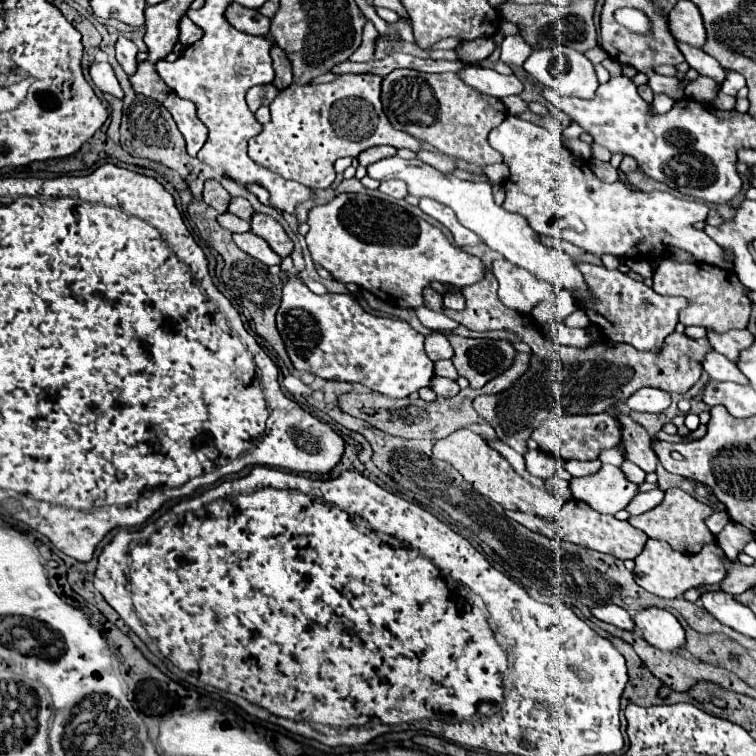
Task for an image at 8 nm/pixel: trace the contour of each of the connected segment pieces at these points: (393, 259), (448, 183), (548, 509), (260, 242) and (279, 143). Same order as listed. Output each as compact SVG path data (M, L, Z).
M339 194L331 202L311 208L307 222L311 228L305 240L315 264L331 272L333 280L357 284L399 308L425 306L423 290L435 280L467 286L479 282L485 274L485 264L453 246L441 230L397 204L367 194Z
M393 156L393 158L383 158L371 166L367 166L367 172L371 178L375 180L391 180L391 178L399 178L399 180L405 180L407 188L409 188L409 194L413 196L419 196L419 198L433 198L445 206L449 206L459 222L473 230L483 244L487 244L491 250L503 254L505 260L529 270L531 274L535 274L537 278L541 280L547 280L551 282L553 286L559 286L563 290L571 290L575 288L585 300L593 300L585 282L583 282L583 276L581 272L577 270L575 262L571 256L559 252L557 248L547 248L543 246L539 240L537 240L537 234L529 228L529 224L523 220L521 214L513 214L513 212L507 212L503 206L497 206L495 200L493 200L493 192L491 192L491 186L487 182L479 182L479 184L473 184L473 182L465 182L465 180L459 180L455 178L453 174L443 174L439 170L435 170L433 166L429 164L423 164L423 166L413 166L411 162L399 158L399 156Z
M469 428L455 430L447 438L437 440L433 446L433 454L435 454L435 458L449 462L477 492L481 492L483 496L501 504L505 510L531 512L531 514L543 516L543 518L553 518L557 512L557 500L551 498L549 492L523 480L499 452L489 448L489 444Z
M247 232L247 234L233 234L233 240L235 240L235 244L237 244L243 252L247 252L249 256L261 260L265 266L281 264L281 256L277 256L277 254L269 248L269 244L267 244L263 238L255 236L253 232Z
M345 74L317 86L291 84L271 102L271 120L265 130L249 142L251 158L285 180L295 180L309 188L329 188L337 176L333 168L337 158L355 158L363 150L381 144L419 152L421 142L397 132L387 120L379 100L381 80L381 76L371 74Z

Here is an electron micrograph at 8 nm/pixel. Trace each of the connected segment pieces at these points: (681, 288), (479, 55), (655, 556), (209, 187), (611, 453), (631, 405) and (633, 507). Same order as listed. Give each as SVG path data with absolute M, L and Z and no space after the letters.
M663 258L653 276L653 288L657 294L683 296L687 298L687 308L679 312L679 322L685 326L703 326L715 332L727 332L733 328L745 328L751 314L751 300L745 296L745 286L739 282L735 272L697 264L697 262L677 262Z
M479 38L479 40L475 40L475 42L461 42L461 44L455 48L459 60L469 62L469 64L481 62L481 60L489 58L493 50L495 50L493 38Z
M649 540L643 552L635 558L635 570L633 570L635 582L641 588L661 598L679 598L691 588L697 588L703 584L719 584L725 576L727 576L727 570L723 564L723 550L717 542L705 544L699 554L683 554L673 550L667 542Z
M207 180L205 188L203 188L203 200L211 208L215 208L219 214L223 214L227 210L227 206L229 206L231 196L229 196L229 192L217 180Z
M613 446L613 448L607 448L607 450L603 450L603 452L599 454L599 460L601 460L603 464L621 466L621 464L623 464L623 460L625 460L625 456L623 456L623 450L621 450L621 446Z
M655 388L638 390L625 402L625 406L635 412L663 412L665 408L669 408L669 404L671 404L669 393Z
M653 488L647 492L639 492L625 510L629 510L631 514L643 514L645 510L653 510L655 504L661 504L661 502L663 502L663 492L659 488Z

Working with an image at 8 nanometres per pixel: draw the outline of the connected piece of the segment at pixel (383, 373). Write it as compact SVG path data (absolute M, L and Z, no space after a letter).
M287 280L283 284L283 300L277 310L277 330L285 342L287 354L293 366L301 372L311 372L325 380L341 380L341 382L359 382L373 392L405 398L421 388L431 386L433 362L429 360L423 342L425 336L415 332L407 322L397 318L379 318L365 312L359 302L351 294L313 294L305 284L297 280Z

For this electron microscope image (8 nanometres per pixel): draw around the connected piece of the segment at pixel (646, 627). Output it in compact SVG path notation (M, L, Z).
M647 606L633 614L633 622L635 630L639 630L641 636L659 650L671 652L683 648L685 644L685 630L669 610Z

